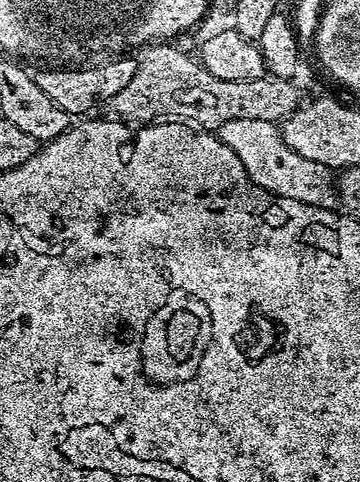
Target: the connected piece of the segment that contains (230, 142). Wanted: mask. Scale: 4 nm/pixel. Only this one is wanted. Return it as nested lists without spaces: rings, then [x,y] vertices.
[[[238,119],[225,122],[217,131],[218,138],[237,154],[245,174],[257,186],[269,190],[272,196],[293,198],[293,202],[305,202],[309,208],[334,209],[338,203],[337,182],[332,169],[321,162],[309,162],[301,158],[297,150],[289,150],[283,141],[283,133],[274,123],[254,119]]]

